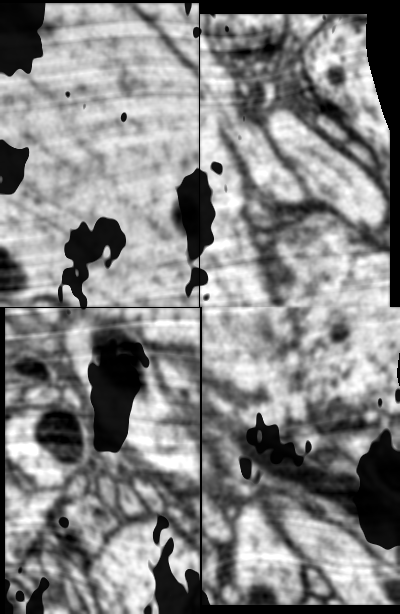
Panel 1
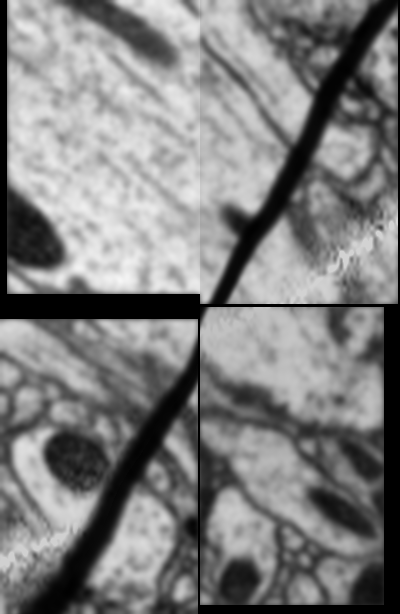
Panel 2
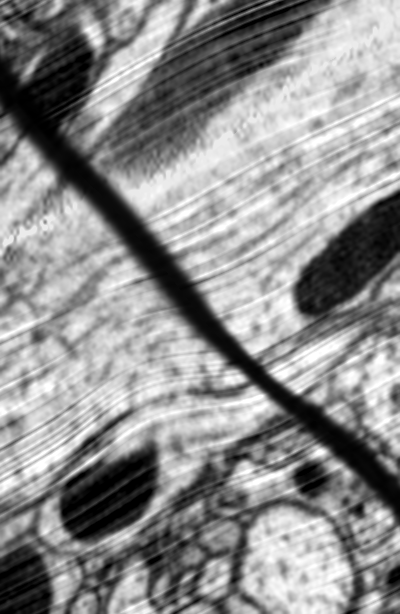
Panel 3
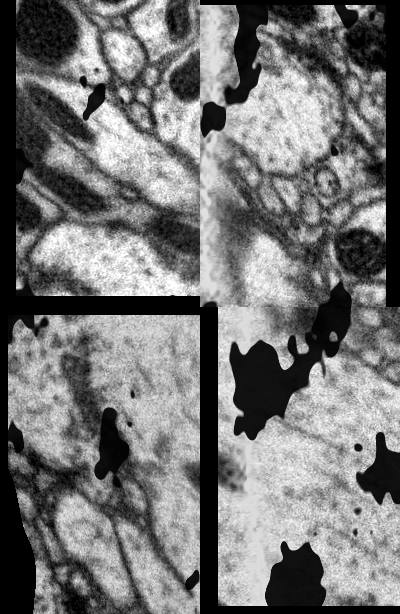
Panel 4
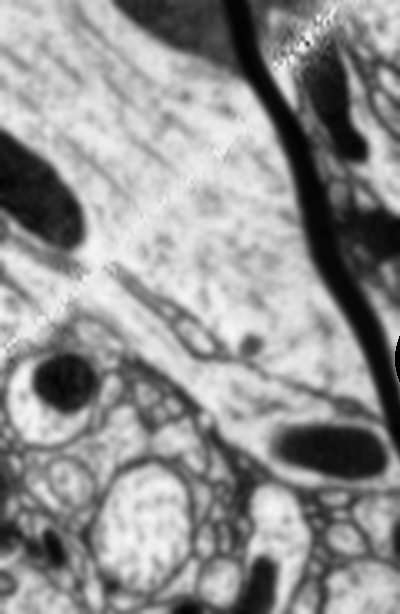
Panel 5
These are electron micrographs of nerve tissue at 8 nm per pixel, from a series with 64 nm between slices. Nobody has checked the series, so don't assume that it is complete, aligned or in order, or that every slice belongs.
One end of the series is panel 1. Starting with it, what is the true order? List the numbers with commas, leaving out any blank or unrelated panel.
1, 4, 2, 5, 3

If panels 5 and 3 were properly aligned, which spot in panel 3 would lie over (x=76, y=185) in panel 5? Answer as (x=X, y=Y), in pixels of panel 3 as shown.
(x=309, y=254)

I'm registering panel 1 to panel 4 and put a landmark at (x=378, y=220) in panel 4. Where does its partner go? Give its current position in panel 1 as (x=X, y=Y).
(x=45, y=472)

